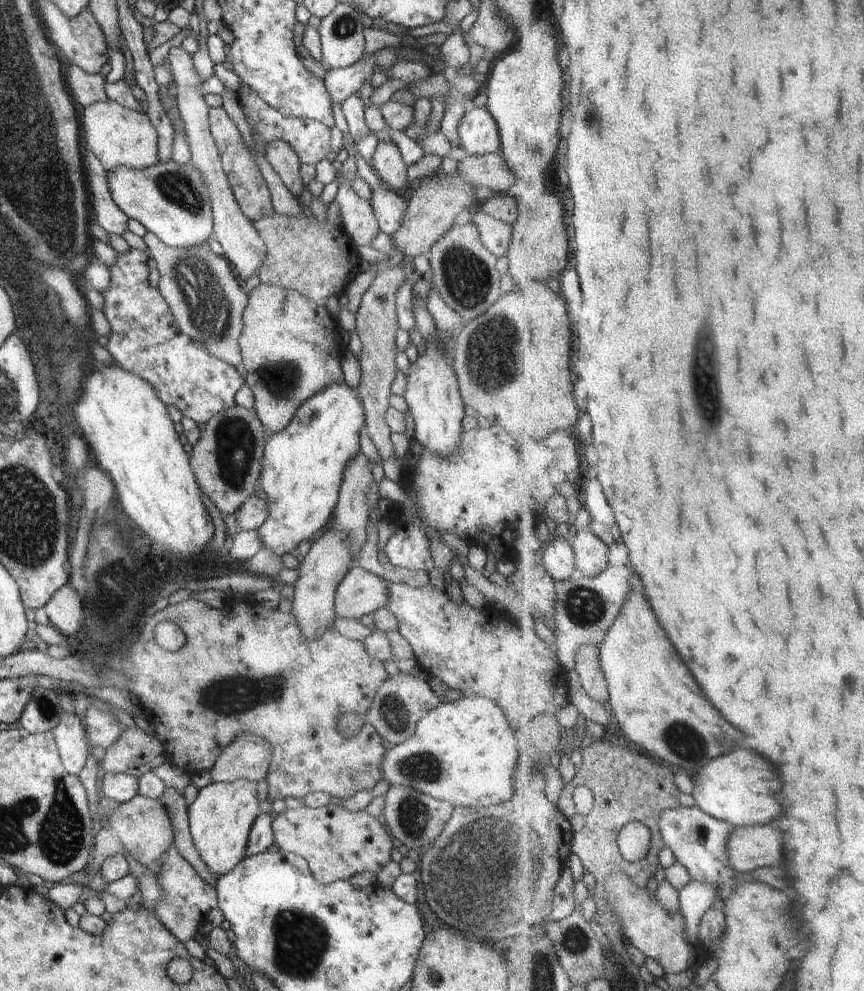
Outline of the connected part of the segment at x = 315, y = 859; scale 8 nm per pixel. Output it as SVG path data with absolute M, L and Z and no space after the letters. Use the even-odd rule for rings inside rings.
M330 802L330 804L321 807L287 809L279 815L274 815L271 825L274 842L278 845L279 850L302 857L307 862L312 876L323 885L343 881L366 871L377 876L381 866L392 859L390 856L393 848L392 840L385 833L383 822L366 811L349 811L342 805L333 805Z

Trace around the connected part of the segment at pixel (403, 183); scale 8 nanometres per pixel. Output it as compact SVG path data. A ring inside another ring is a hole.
M378 141L370 164L388 188L402 193L410 185L406 173L408 166L402 160L400 150L392 141Z

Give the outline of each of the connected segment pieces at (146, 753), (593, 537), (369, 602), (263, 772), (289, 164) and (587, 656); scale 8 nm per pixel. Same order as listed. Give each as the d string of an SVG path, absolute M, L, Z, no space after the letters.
M122 727L112 746L102 750L99 767L105 773L127 773L141 777L165 762L163 744L139 727Z
M586 529L577 533L573 544L577 554L579 575L597 577L610 568L610 544L602 540L593 530Z
M353 565L335 592L335 614L353 621L368 616L387 603L386 580Z
M244 733L219 754L210 770L214 783L230 783L240 779L258 782L269 773L272 747L268 741L254 733Z
M282 140L272 141L264 146L267 161L273 166L276 174L279 174L283 183L298 198L301 192L308 188L302 183L300 176L300 162L298 155L291 149L288 143Z
M584 645L577 656L577 670L581 683L592 698L604 702L610 700L609 680L601 657L601 645Z

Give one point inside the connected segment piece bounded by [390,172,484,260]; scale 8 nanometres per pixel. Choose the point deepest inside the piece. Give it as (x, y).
(436, 204)

